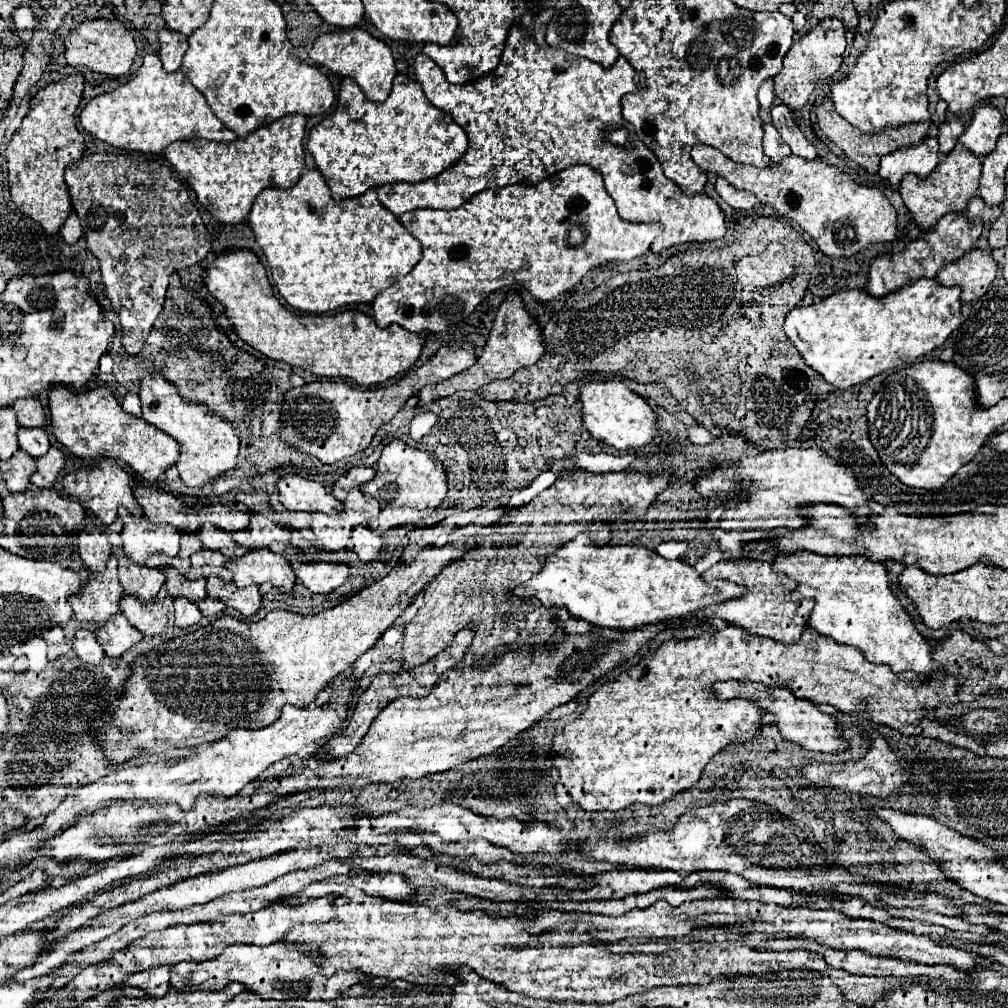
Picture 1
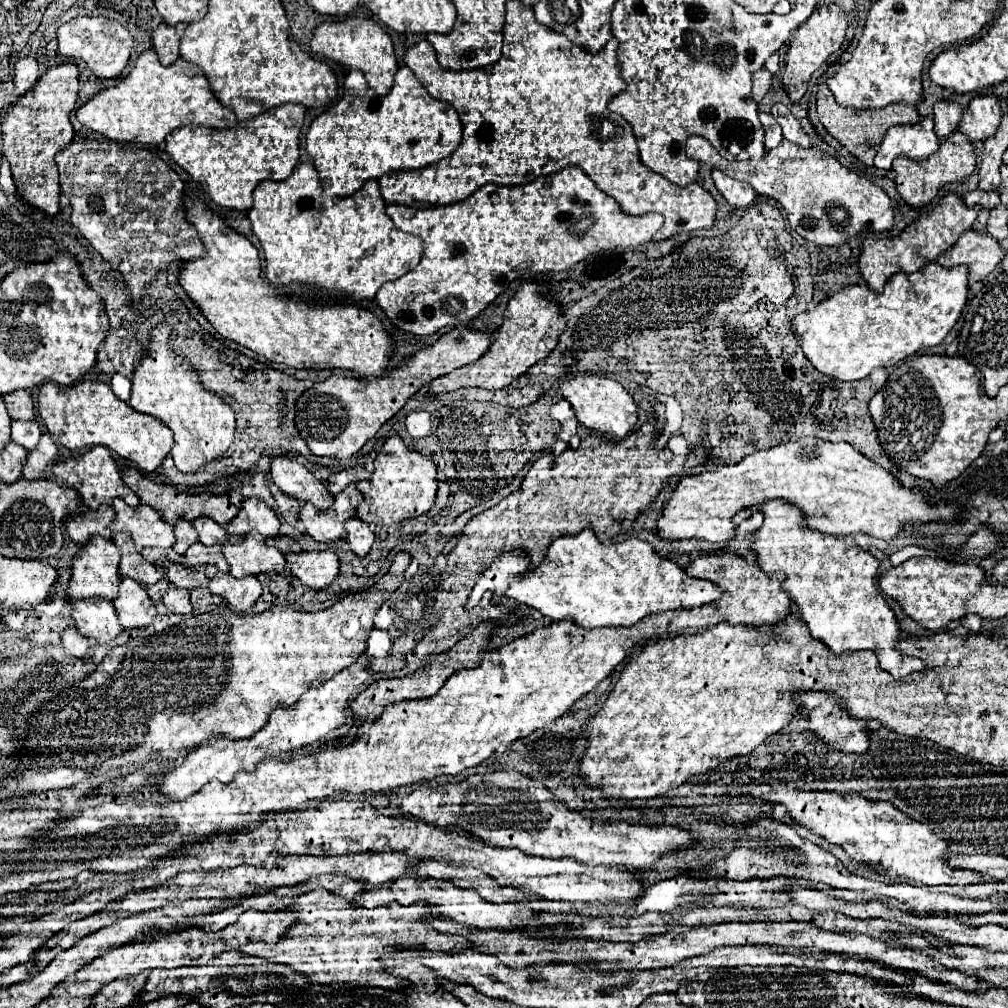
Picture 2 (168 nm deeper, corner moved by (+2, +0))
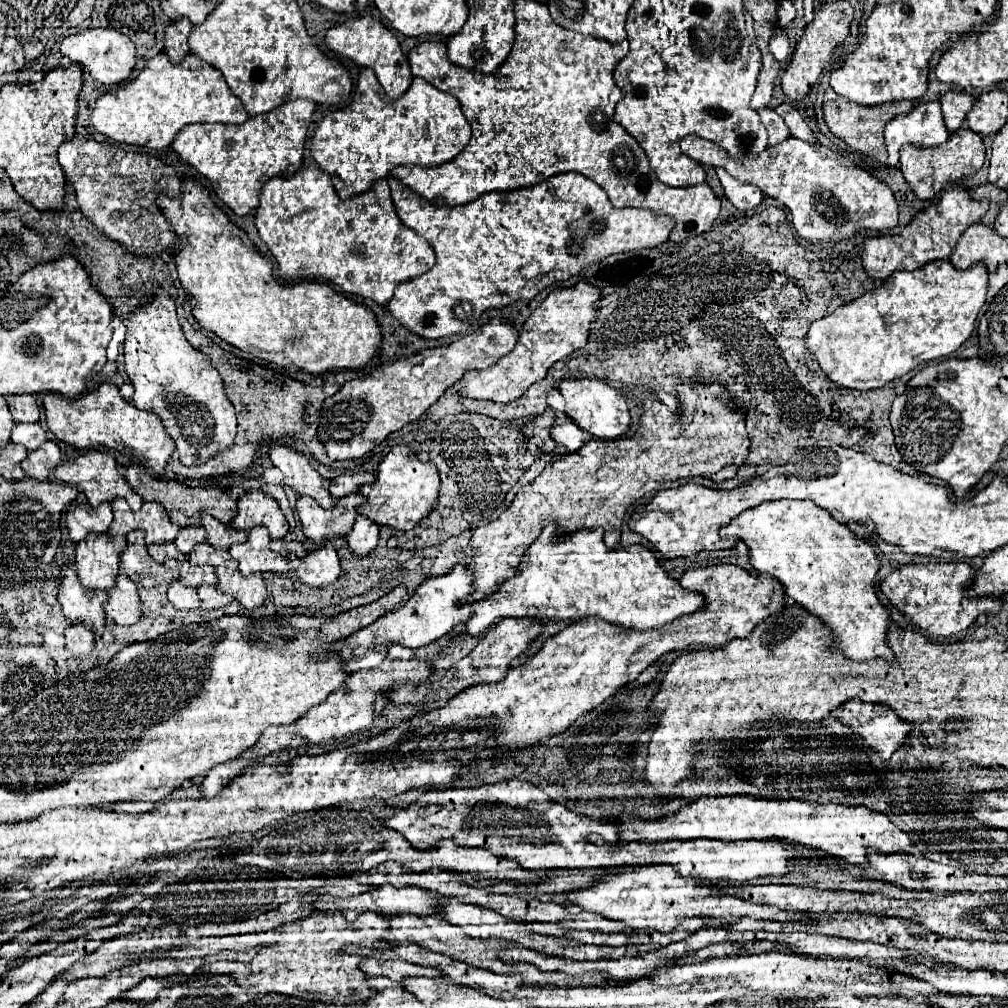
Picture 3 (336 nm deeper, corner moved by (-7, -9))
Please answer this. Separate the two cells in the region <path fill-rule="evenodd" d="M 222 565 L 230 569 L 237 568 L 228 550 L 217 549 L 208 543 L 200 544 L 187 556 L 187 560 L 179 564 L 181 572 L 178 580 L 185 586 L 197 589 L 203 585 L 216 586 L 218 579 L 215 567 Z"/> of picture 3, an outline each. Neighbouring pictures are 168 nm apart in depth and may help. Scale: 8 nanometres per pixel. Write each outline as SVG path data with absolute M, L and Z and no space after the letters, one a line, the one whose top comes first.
M208 543L196 546L187 556L187 561L193 566L210 565L218 567L223 565L230 569L237 568L237 563L231 559L228 550L217 549Z
M185 560L179 564L181 572L178 580L185 586L199 588L203 585L216 586L218 584L215 567L210 565L193 566Z

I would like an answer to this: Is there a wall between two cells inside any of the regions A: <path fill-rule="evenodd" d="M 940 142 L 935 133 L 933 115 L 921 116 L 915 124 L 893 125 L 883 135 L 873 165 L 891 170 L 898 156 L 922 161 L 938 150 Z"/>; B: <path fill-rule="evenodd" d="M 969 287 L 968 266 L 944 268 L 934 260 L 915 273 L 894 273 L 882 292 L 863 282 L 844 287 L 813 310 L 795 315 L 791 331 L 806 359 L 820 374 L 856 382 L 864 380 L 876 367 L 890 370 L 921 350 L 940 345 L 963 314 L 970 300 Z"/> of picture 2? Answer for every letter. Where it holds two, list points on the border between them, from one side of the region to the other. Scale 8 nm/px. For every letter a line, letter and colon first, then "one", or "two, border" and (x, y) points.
A: one
B: one

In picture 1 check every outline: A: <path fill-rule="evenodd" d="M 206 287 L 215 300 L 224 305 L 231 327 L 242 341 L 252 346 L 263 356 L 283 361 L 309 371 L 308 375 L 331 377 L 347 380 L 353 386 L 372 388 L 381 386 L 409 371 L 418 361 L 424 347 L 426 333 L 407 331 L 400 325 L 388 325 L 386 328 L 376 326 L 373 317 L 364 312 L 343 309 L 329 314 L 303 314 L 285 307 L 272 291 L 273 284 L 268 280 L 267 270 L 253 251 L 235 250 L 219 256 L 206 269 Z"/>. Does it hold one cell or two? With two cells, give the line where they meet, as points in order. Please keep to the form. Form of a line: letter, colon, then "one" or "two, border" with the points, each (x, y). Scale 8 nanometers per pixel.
A: one

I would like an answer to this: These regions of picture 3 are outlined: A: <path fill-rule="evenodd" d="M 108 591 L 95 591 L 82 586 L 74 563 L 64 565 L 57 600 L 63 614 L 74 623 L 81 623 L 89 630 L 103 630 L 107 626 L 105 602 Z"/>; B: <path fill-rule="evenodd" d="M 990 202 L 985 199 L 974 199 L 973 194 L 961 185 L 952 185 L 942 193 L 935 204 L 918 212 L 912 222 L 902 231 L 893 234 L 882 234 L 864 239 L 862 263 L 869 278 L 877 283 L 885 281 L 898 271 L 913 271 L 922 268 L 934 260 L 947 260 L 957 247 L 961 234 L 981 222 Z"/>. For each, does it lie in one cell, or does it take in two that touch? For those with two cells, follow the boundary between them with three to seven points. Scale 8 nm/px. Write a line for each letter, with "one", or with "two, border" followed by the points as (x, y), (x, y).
A: one
B: one

